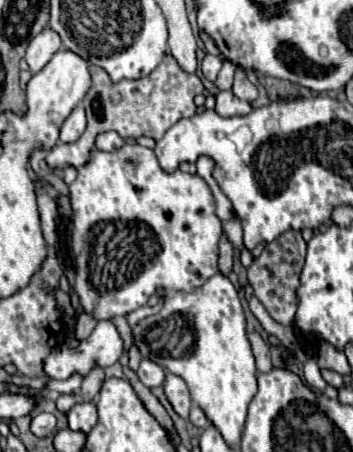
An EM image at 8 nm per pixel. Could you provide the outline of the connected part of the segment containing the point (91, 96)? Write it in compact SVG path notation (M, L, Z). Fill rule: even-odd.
M169 53L163 57L163 61L151 75L135 81L113 83L107 71L95 65L91 65L89 71L93 83L83 97L83 107L87 111L87 129L75 143L57 143L47 151L45 159L53 169L65 169L69 165L77 169L83 163L87 163L89 153L95 149L95 137L105 131L115 131L123 139L137 139L141 135L147 135L159 141L165 135L165 131L179 119L195 115L197 107L193 103L193 97L197 93L203 93L201 79L193 73L185 73L175 61L175 57ZM113 95L119 95L119 101L113 101Z

